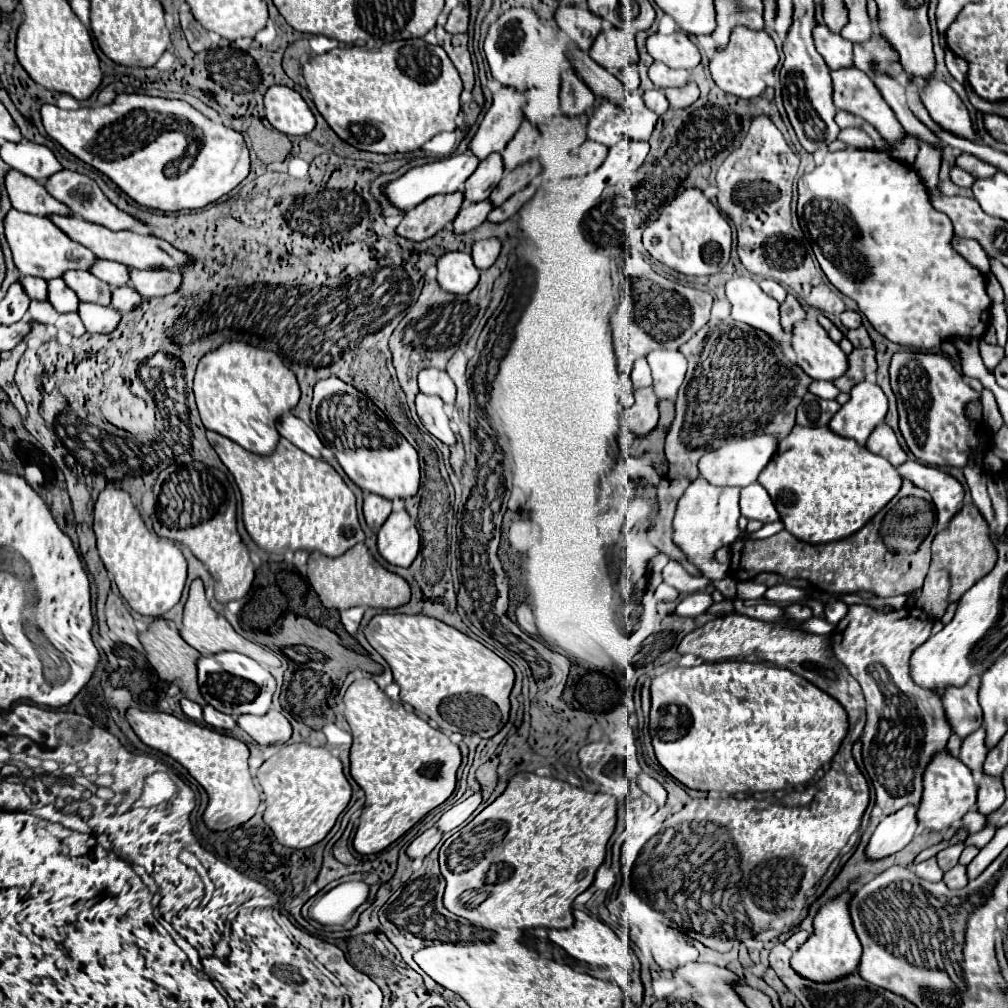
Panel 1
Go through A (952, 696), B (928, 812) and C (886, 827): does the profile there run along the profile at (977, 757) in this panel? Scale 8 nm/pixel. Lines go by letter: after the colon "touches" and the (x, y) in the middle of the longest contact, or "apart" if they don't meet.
A: touches (972, 732)
B: touches (966, 766)
C: apart

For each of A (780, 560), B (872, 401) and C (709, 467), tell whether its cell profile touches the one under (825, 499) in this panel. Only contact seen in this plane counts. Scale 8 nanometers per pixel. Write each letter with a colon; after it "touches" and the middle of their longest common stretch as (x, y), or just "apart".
A: touches (825, 542)
B: touches (845, 436)
C: touches (768, 461)

